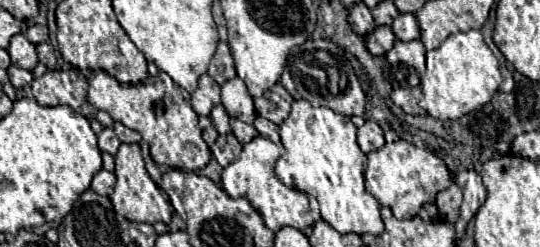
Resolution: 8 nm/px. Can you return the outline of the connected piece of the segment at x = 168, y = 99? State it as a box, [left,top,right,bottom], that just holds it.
[88,70,212,170]

